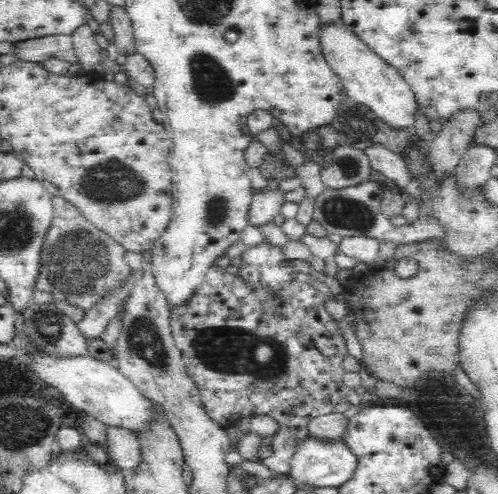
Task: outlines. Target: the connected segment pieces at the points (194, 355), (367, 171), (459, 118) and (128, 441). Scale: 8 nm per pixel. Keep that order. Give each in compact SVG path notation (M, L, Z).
M215 266L208 272L203 284L200 284L199 291L195 293L196 296L192 296L192 300L188 304L186 316L180 316L178 320L171 320L171 333L176 346L181 350L182 360L188 376L192 378L193 384L196 384L197 391L200 391L200 399L202 399L202 405L204 405L204 411L206 411L208 419L222 427L230 425L232 422L237 422L247 416L267 414L274 418L279 424L279 429L277 434L273 436L273 441L268 448L268 452L260 456L260 462L268 466L274 474L288 474L291 469L291 460L294 453L300 444L309 437L308 423L312 419L323 414L343 413L351 406L362 403L361 396L356 390L342 384L342 376L345 372L342 362L348 354L347 345L345 344L345 339L342 337L340 328L331 319L331 316L325 308L325 300L327 298L326 290L322 287L314 289L310 284L296 280L281 285L280 289L270 289L270 287L264 287L264 285L252 285L252 281L246 281L236 275L228 274L224 268Z
M340 144L330 149L330 164L321 169L321 180L326 189L338 190L370 180L373 168L363 150Z
M477 108L454 110L448 114L448 120L442 123L442 129L427 150L435 167L435 176L444 176L444 172L452 172L457 167L476 129L482 124L481 114Z
M106 426L106 446L108 446L108 462L122 471L136 468L140 464L140 445L136 433L121 426Z

